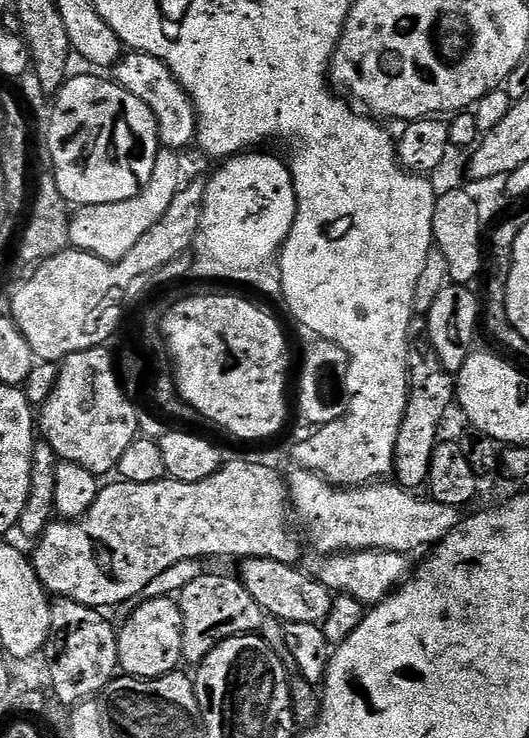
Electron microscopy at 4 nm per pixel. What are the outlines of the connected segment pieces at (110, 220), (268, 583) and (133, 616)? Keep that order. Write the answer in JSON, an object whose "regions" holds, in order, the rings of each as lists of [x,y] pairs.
{"regions":[[[[161,147],[154,162],[154,174],[150,174],[150,182],[137,196],[126,202],[114,202],[113,204],[86,204],[77,207],[70,216],[69,245],[75,251],[89,252],[103,260],[117,261],[126,258],[134,246],[138,246],[138,238],[154,226],[166,214],[170,202],[174,202],[174,194],[178,194],[182,187],[180,180],[180,156],[179,151]]],[[[274,558],[241,559],[238,578],[250,590],[250,598],[258,602],[258,606],[273,620],[284,624],[290,622],[310,622],[323,625],[326,614],[330,614],[330,606],[334,593],[315,575],[307,576],[296,564],[278,562]]],[[[164,596],[148,599],[141,599],[135,605],[137,608],[129,614],[128,621],[119,625],[116,637],[120,672],[137,680],[153,680],[177,671],[182,664],[182,610],[179,603]]]]}

